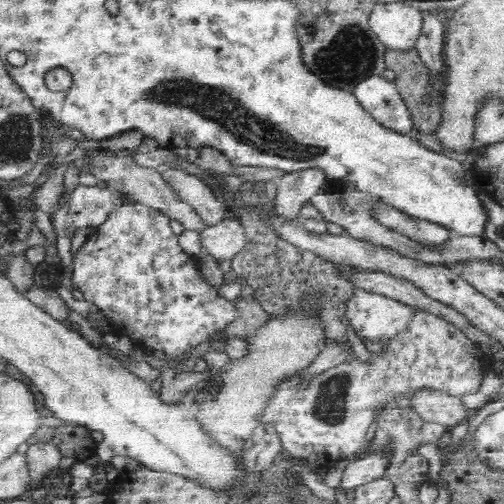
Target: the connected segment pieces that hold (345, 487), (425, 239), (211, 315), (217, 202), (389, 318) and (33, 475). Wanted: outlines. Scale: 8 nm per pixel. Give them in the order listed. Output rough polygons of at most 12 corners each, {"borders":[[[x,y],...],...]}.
{"borders":[[[386,451],[349,463],[339,488],[345,494],[384,477]],[[382,200],[371,206],[378,224],[425,245],[451,232]],[[126,194],[73,256],[72,288],[140,351],[220,333],[234,302]],[[171,167],[161,173],[206,227],[226,218],[222,198],[202,178]],[[357,287],[349,325],[380,344],[408,326],[413,309]],[[32,444],[25,454],[30,482],[40,483],[63,458],[56,445]]]}

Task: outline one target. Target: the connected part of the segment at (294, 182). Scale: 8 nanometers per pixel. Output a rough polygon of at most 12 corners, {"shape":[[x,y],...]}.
{"shape":[[323,170],[277,180],[275,214],[303,222],[302,206],[329,182]]}

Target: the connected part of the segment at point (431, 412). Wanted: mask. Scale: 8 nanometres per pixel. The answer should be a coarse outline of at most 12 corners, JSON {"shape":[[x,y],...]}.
{"shape":[[418,390],[410,406],[426,422],[447,430],[468,409],[461,398]]}

